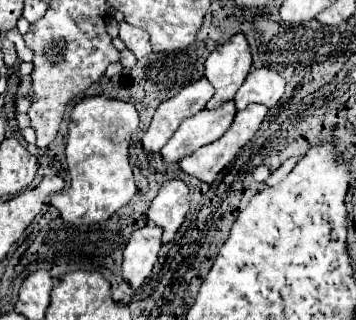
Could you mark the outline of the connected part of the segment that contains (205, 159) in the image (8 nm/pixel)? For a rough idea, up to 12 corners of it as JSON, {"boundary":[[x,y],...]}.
{"boundary":[[268,107],[238,111],[218,141],[182,159],[182,171],[210,185],[254,137]]}

